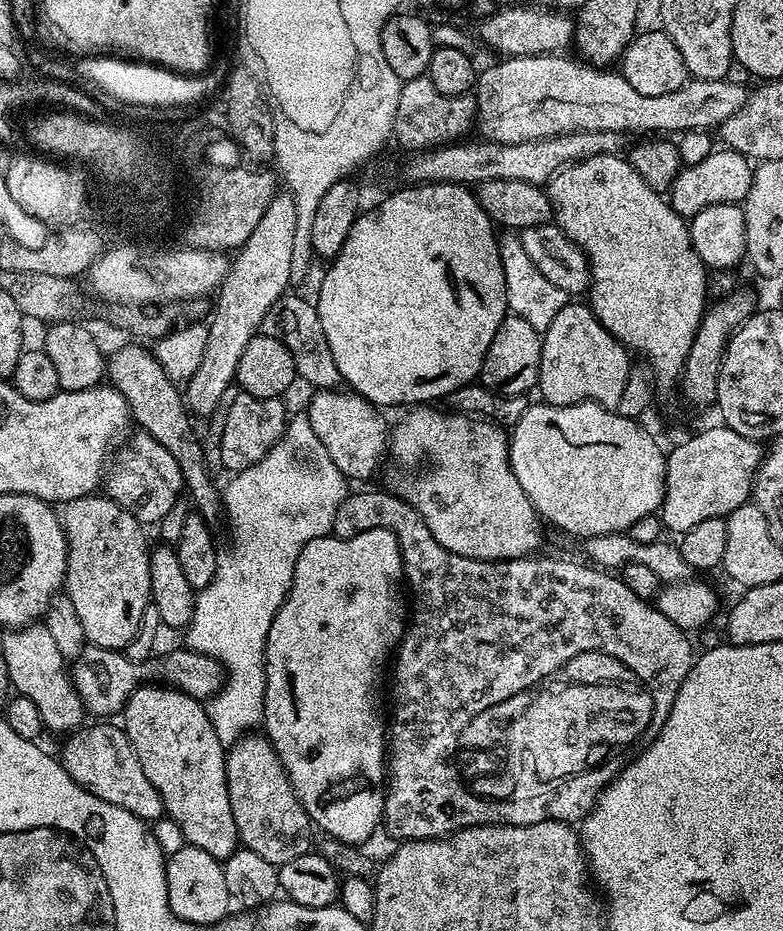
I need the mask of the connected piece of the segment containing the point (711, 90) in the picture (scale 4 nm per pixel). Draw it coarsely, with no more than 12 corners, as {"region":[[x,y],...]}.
{"region":[[564,54],[479,73],[478,132],[517,144],[567,132],[716,130],[743,84],[638,94]]}

